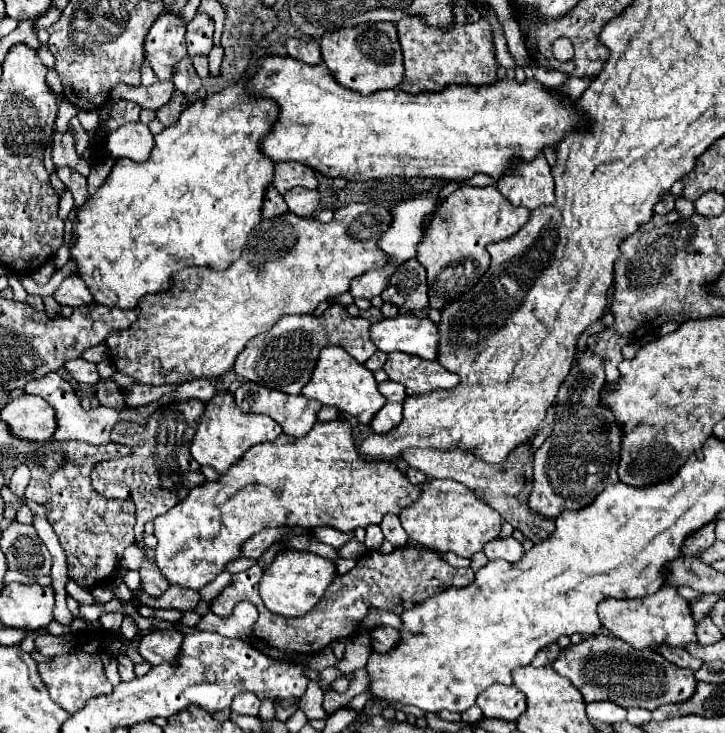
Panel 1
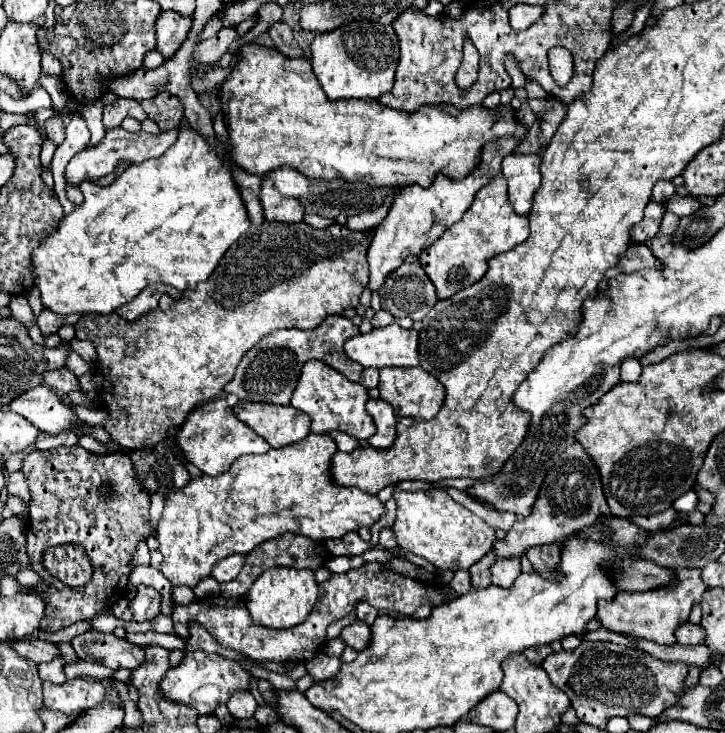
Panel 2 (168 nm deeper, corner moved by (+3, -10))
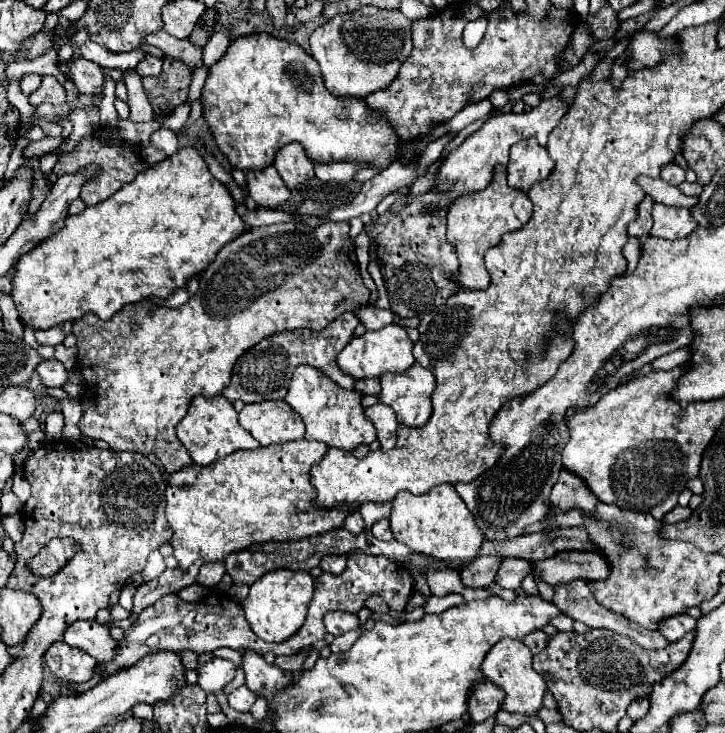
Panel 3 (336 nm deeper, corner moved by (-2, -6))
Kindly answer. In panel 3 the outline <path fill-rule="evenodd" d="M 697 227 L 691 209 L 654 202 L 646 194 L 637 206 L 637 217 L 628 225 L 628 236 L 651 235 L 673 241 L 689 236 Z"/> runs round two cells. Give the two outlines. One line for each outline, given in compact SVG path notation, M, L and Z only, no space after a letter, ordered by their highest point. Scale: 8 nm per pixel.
M646 194L644 199L637 206L637 217L628 225L628 236L641 238L641 236L650 235L652 229L652 206L654 204L653 198Z
M654 202L651 214L653 224L650 235L665 240L673 241L689 236L698 227L689 208Z

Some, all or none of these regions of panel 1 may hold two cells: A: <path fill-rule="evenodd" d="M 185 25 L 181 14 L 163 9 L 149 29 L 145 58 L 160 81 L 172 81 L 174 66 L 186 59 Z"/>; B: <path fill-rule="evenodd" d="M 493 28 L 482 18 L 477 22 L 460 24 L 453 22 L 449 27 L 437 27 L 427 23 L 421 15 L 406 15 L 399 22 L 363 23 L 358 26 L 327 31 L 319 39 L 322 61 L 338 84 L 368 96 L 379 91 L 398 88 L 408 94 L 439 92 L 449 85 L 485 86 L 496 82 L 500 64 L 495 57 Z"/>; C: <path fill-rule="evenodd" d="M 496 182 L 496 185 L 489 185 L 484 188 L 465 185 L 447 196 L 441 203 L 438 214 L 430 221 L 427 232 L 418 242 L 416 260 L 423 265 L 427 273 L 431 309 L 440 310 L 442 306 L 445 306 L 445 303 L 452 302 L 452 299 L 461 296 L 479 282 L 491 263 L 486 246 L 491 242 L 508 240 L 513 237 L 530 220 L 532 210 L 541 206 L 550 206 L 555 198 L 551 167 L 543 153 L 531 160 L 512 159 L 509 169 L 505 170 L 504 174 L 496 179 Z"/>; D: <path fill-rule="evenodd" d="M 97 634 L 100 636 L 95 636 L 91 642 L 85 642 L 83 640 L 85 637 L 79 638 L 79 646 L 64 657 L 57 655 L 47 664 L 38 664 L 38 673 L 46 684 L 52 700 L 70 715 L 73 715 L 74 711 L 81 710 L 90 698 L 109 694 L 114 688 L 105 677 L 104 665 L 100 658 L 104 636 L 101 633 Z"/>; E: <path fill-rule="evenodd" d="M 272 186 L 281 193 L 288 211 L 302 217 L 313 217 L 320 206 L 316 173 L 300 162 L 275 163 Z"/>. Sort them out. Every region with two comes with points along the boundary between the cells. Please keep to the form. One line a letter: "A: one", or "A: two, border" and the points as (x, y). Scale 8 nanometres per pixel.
A: one
B: two, border (396, 23), (395, 28), (404, 68), (403, 77), (398, 86)
C: two, border (496, 185), (514, 205), (524, 206), (530, 211)
D: one
E: two, border (315, 189), (296, 186), (288, 189), (282, 195)

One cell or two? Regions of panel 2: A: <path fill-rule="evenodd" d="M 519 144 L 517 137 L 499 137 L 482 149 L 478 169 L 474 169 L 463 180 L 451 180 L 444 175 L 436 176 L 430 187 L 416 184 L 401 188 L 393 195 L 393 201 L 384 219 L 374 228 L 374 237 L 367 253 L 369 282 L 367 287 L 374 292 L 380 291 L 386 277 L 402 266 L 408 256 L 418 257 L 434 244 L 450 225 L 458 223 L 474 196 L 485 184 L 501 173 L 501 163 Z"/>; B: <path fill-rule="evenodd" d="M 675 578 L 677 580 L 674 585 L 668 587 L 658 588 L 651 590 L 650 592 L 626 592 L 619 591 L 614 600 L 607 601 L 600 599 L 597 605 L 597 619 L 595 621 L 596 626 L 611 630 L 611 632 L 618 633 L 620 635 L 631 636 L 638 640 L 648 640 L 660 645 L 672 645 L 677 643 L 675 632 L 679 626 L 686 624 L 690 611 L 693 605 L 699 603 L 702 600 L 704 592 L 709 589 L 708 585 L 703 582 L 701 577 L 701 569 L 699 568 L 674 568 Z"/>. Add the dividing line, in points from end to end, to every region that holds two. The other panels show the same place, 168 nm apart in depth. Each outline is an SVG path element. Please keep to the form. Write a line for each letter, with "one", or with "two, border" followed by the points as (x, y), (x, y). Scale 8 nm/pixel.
A: one
B: one

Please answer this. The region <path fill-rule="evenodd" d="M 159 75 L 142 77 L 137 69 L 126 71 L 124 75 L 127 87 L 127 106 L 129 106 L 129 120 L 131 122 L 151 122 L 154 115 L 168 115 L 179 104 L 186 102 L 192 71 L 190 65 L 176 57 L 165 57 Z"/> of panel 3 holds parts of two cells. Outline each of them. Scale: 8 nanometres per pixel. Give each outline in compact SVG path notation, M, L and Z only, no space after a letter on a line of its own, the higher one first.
M165 57L159 75L142 77L145 95L154 115L168 115L186 102L192 71L190 65L176 57Z
M137 69L126 71L124 75L127 87L127 106L129 106L129 120L131 122L151 122L154 117L153 107L145 95L142 76Z

